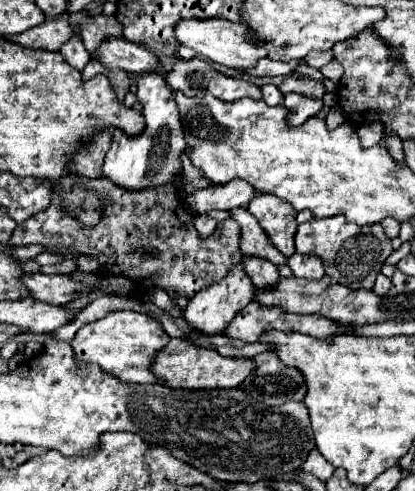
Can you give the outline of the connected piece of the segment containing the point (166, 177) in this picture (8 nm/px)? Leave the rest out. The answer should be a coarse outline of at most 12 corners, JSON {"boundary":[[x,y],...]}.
{"boundary":[[141,74],[145,132],[115,130],[103,176],[129,190],[173,182],[185,148],[163,74]]}

